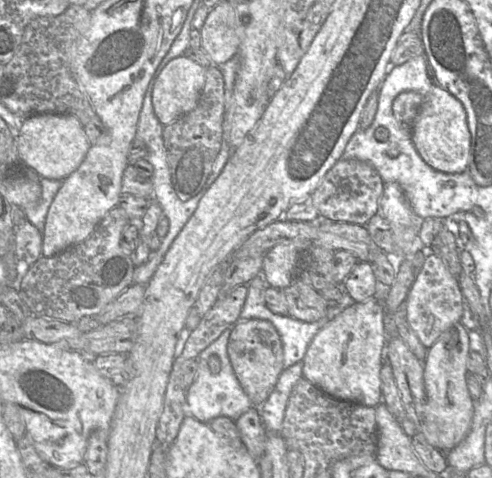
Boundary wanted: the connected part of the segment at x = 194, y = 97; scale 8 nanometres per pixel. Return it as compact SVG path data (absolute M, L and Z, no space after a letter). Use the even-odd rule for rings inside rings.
M179 56L170 60L157 76L153 91L154 112L164 126L190 112L199 100L206 68Z

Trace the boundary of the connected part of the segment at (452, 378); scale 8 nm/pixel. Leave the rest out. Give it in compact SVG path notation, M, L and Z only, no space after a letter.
M456 322L428 348L423 362L426 407L421 432L432 446L444 453L452 450L465 438L472 423L474 403L466 382L469 351L467 330L461 322Z

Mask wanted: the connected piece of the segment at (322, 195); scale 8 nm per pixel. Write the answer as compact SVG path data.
M341 158L326 173L311 197L323 220L365 225L378 212L384 184L379 173L369 163Z

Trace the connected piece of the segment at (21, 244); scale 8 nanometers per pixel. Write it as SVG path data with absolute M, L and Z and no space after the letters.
M27 219L22 225L15 227L15 254L17 257L18 272L24 275L40 257L42 257L43 234Z

